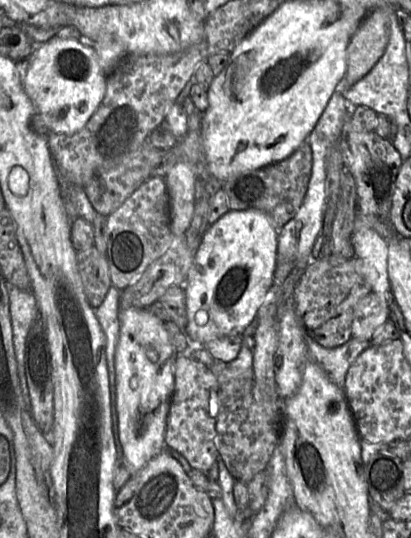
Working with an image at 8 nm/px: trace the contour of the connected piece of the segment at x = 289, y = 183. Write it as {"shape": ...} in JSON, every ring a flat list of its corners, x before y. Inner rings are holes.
{"shape":[[305,141,288,158,230,177,223,183,229,210,257,209,267,214,279,230,298,212,307,193,313,165,310,144]]}

